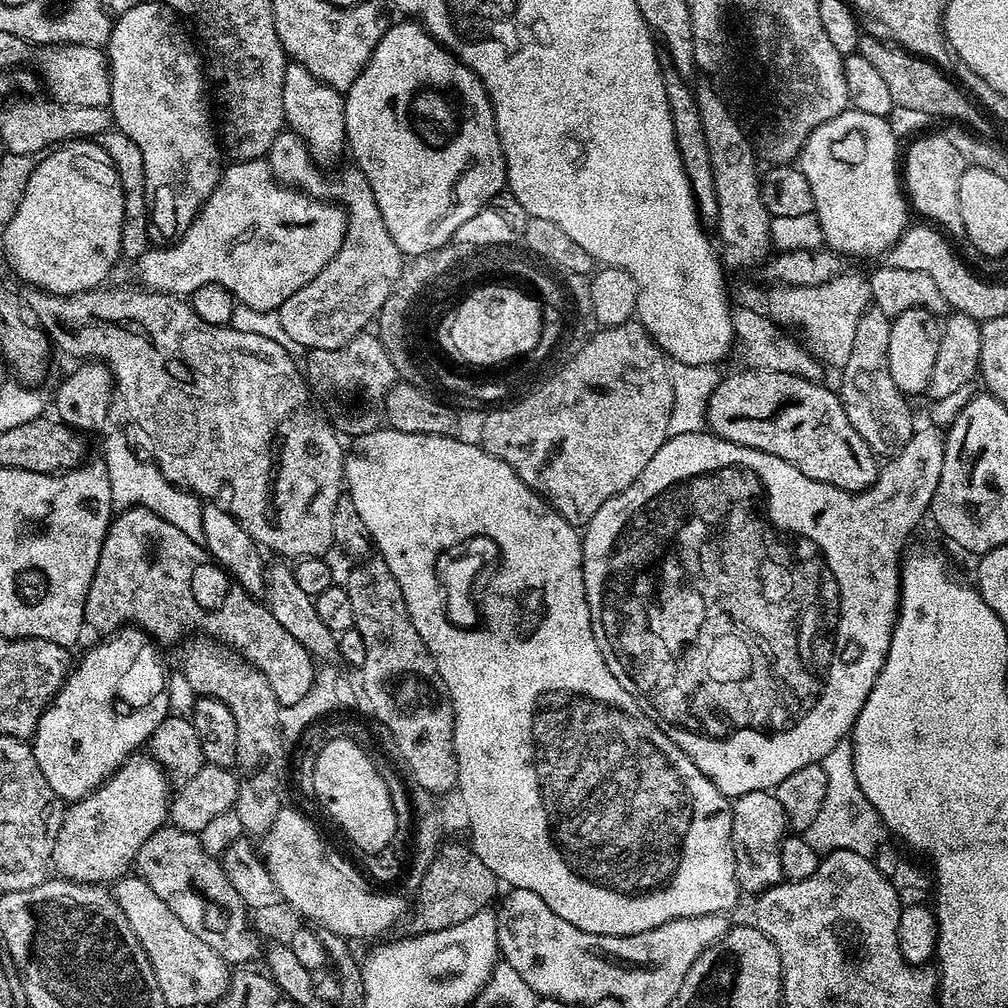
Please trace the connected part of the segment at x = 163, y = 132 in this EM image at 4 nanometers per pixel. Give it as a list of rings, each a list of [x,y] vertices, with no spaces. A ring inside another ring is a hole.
[[[138,2],[130,10],[126,10],[122,15],[115,17],[112,33],[106,45],[108,65],[111,68],[112,79],[112,100],[110,103],[112,119],[118,131],[126,134],[126,138],[130,138],[130,142],[134,142],[134,146],[138,146],[138,150],[142,150],[142,166],[146,174],[144,189],[146,190],[146,198],[148,199],[148,227],[151,235],[155,239],[157,236],[160,239],[157,241],[160,242],[172,242],[186,234],[186,230],[194,222],[197,214],[200,213],[200,208],[206,203],[212,191],[218,186],[222,171],[222,163],[220,164],[220,156],[222,160],[222,148],[218,143],[218,132],[214,127],[214,116],[210,111],[209,97],[208,100],[204,97],[204,88],[206,92],[206,72],[202,67],[201,57],[198,55],[193,41],[191,39],[188,41],[184,37],[184,32],[180,29],[179,23],[181,24],[181,21],[178,19],[176,13],[168,7],[167,3],[144,4],[144,2]]]

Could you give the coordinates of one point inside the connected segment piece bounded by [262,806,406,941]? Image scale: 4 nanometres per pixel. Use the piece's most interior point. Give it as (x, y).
(312, 878)

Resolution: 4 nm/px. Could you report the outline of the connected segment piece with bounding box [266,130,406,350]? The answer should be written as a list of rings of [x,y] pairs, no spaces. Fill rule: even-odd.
[[[285,130],[274,138],[266,157],[272,176],[285,188],[295,188],[325,202],[339,202],[346,206],[348,229],[338,254],[302,290],[290,294],[278,309],[282,330],[289,341],[301,344],[304,350],[338,350],[340,348],[340,286],[352,286],[352,274],[356,272],[390,272],[390,264],[406,260],[398,250],[386,222],[382,222],[382,210],[374,202],[374,190],[366,182],[366,174],[355,166],[341,167],[338,176],[323,176],[321,165],[310,155],[306,142],[298,133]]]

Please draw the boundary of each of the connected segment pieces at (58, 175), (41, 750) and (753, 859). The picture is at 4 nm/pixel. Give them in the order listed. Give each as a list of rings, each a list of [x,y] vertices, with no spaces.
[[[88,138],[67,141],[49,151],[36,169],[27,173],[24,193],[14,218],[3,225],[4,256],[12,272],[20,280],[32,284],[33,289],[73,296],[99,288],[112,272],[116,259],[122,256],[122,222],[124,221],[124,191],[118,170],[112,165],[99,143]]]
[[[125,626],[101,640],[104,641],[94,645],[81,660],[75,661],[60,691],[42,714],[36,734],[30,741],[38,770],[42,770],[46,782],[50,782],[50,790],[65,802],[86,798],[109,780],[129,756],[139,753],[143,749],[140,747],[151,741],[154,730],[158,730],[160,723],[170,714],[168,676],[160,665],[161,649],[152,637],[143,629]]]
[[[754,790],[731,801],[732,862],[736,865],[736,885],[741,893],[759,894],[784,880],[780,847],[789,831],[788,819],[775,791]]]

